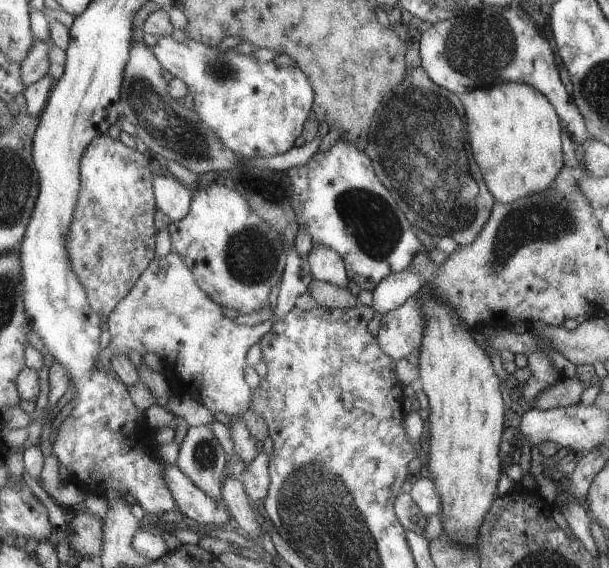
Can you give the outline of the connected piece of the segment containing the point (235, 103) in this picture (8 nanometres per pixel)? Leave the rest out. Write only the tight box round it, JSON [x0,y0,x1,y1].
[151,36,313,158]

